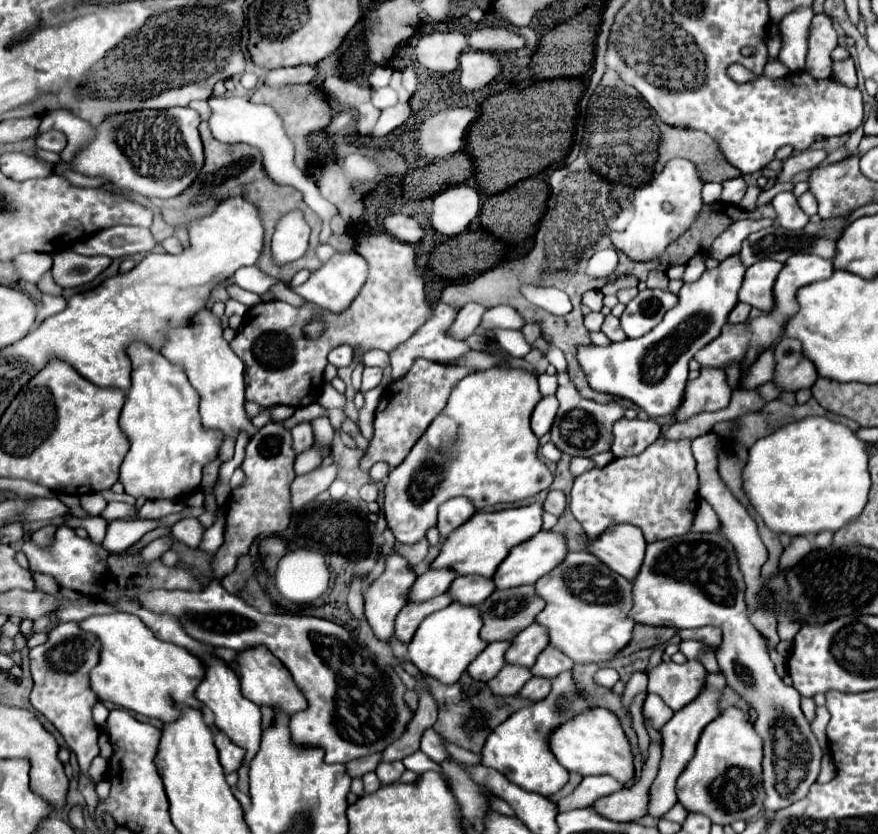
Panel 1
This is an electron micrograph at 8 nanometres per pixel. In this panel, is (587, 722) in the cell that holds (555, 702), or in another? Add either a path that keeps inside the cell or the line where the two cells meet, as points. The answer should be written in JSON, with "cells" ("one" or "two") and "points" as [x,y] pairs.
{"cells":"two","points":[[550,746],[550,737],[556,729],[559,729],[560,725],[571,721],[574,717],[580,716],[580,713],[585,713],[595,706]]}

